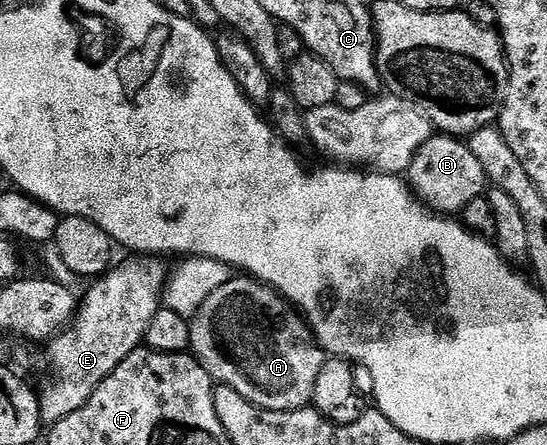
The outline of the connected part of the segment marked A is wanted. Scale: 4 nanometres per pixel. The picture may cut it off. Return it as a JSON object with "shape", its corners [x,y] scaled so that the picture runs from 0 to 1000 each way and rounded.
{"shape":[[[455,618],[422,620],[420,631],[410,636],[410,645],[402,645],[389,663],[380,663],[378,676],[373,679],[373,690],[366,690],[366,699],[347,721],[346,791],[353,796],[356,809],[371,820],[373,834],[380,838],[391,861],[415,865],[424,879],[431,879],[441,892],[459,901],[463,910],[473,910],[477,919],[495,919],[497,924],[561,917],[574,897],[578,843],[585,843],[585,834],[600,807],[596,787],[581,773],[581,760],[576,757],[574,746],[567,742],[567,728],[559,724],[558,712],[554,712],[508,652],[497,647],[495,640],[484,640],[481,631],[466,631],[464,625]]]}

